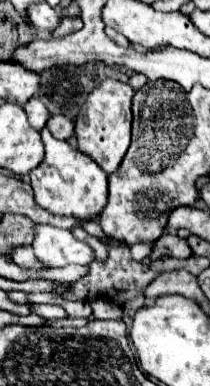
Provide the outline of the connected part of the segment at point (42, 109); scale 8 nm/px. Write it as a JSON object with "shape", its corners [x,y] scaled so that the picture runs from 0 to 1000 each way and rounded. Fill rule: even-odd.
{"shape":[[[152,254],[152,259],[114,275],[114,285],[124,285],[124,295],[133,295],[133,311],[143,311],[152,332],[200,337],[200,332],[219,326],[219,316],[229,316],[229,306],[238,306],[238,290],[219,285],[219,275],[210,275],[181,254]]]}

